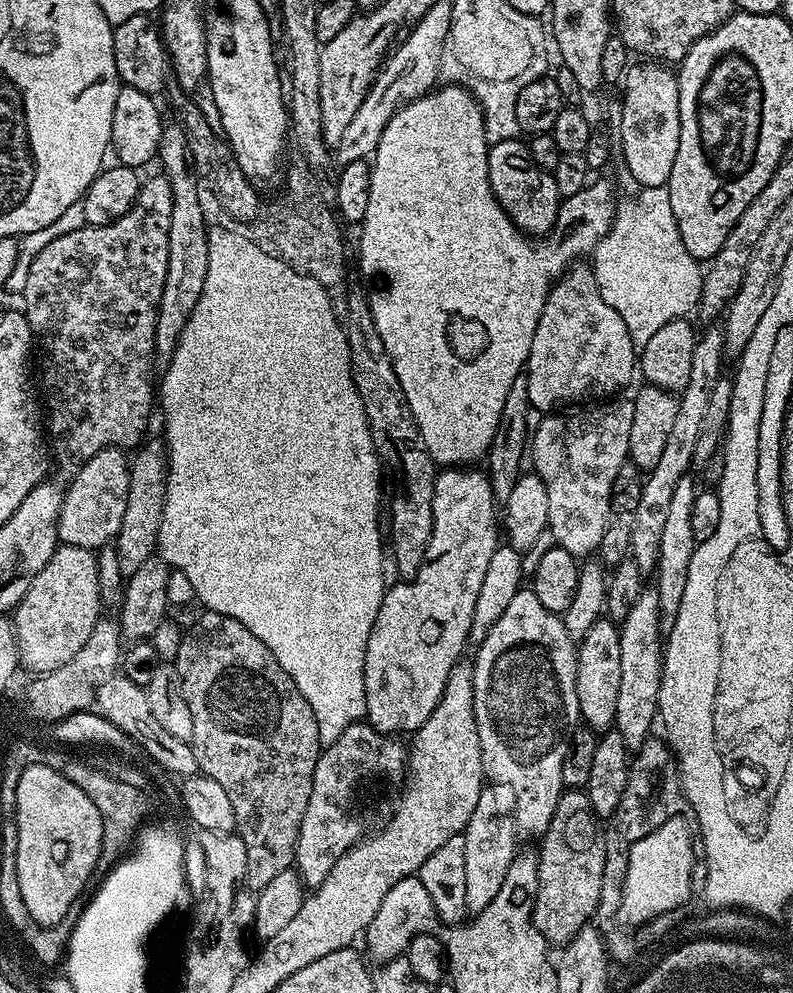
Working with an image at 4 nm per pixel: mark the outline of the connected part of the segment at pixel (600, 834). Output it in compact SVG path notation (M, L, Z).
M561 791L550 826L539 841L538 890L532 901L532 921L549 945L568 944L591 921L588 919L597 915L606 865L604 833L601 817L590 806L587 791Z

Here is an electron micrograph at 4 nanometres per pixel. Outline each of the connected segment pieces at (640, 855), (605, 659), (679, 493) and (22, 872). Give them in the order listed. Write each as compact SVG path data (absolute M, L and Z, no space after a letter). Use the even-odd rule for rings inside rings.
M672 820L662 830L654 830L632 845L628 852L622 898L614 910L614 916L617 916L620 926L627 928L632 922L642 922L666 910L674 902L680 902L686 894L688 866L690 866L688 832L684 822L680 820Z
M602 618L586 630L586 634L578 642L576 650L576 693L578 694L578 710L581 721L597 734L603 734L616 723L618 710L618 685L622 682L622 646L617 621Z
M691 475L678 478L678 487L668 507L668 517L662 533L662 546L658 546L658 562L654 573L654 587L658 594L658 610L660 611L660 630L667 634L674 626L674 618L678 618L678 610L682 606L682 594L686 591L686 577L690 575L690 558L694 558L696 539L690 527L690 513L694 511L694 498L698 485L692 481Z
M41 762L22 770L18 779L14 821L18 828L17 878L22 900L33 922L43 929L52 930L61 923L70 904L79 898L86 882L93 879L92 871L103 849L102 817L85 791L64 776L59 767L51 768L48 762Z

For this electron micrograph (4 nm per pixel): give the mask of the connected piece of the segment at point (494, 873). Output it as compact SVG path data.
M485 783L462 835L466 846L466 909L475 914L498 894L502 882L506 882L506 870L510 870L518 851L514 790L505 784Z

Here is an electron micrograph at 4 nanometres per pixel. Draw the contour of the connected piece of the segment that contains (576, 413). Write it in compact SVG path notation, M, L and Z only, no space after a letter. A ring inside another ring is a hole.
M620 398L545 415L538 430L530 436L534 446L534 472L542 478L546 486L546 502L550 502L548 529L554 534L557 545L577 558L591 557L602 542L607 515L610 514L611 486L628 460L630 426L634 426L634 399L616 399Z

